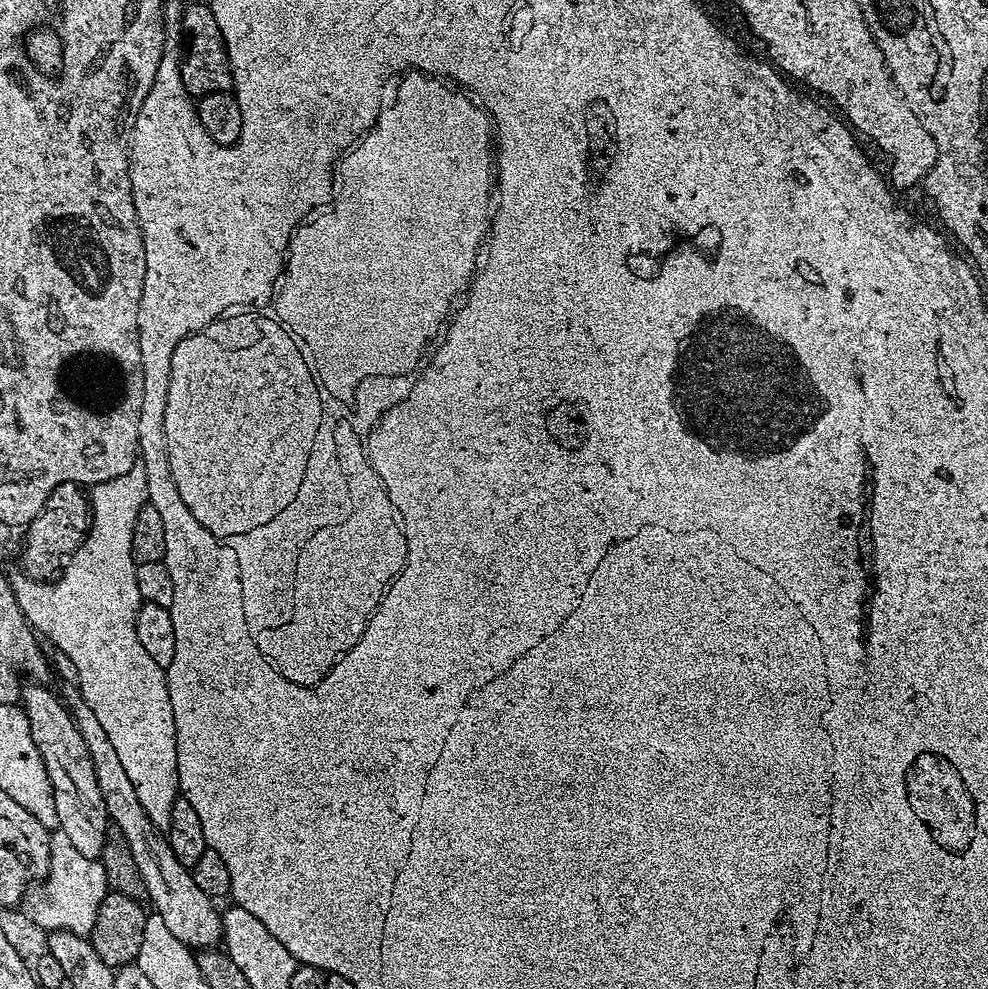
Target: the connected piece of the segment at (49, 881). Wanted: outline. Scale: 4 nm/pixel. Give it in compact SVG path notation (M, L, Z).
M53 831L51 837L48 874L39 886L33 887L25 895L22 909L43 930L88 936L102 906L102 898L106 898L110 891L106 870L99 859L91 860L86 858L86 854L80 853L64 832Z

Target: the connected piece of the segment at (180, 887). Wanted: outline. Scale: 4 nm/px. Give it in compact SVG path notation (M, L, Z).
M64 684L62 699L68 705L68 711L74 718L74 726L78 726L78 734L82 734L82 742L86 742L86 750L90 750L90 762L94 762L94 778L98 778L98 790L102 790L102 802L106 802L108 819L115 827L122 830L126 842L130 842L130 854L134 854L134 862L138 862L138 871L142 874L142 882L146 882L148 900L153 904L155 915L166 922L166 927L174 933L178 942L187 944L193 950L215 948L223 937L223 918L221 909L216 909L213 897L198 890L198 882L194 882L191 871L174 858L174 850L170 850L167 839L161 829L155 828L146 818L146 810L142 810L142 802L138 802L138 794L134 791L134 782L126 775L126 769L114 751L106 730L98 723L98 718L90 706L82 698L79 687L75 684Z

